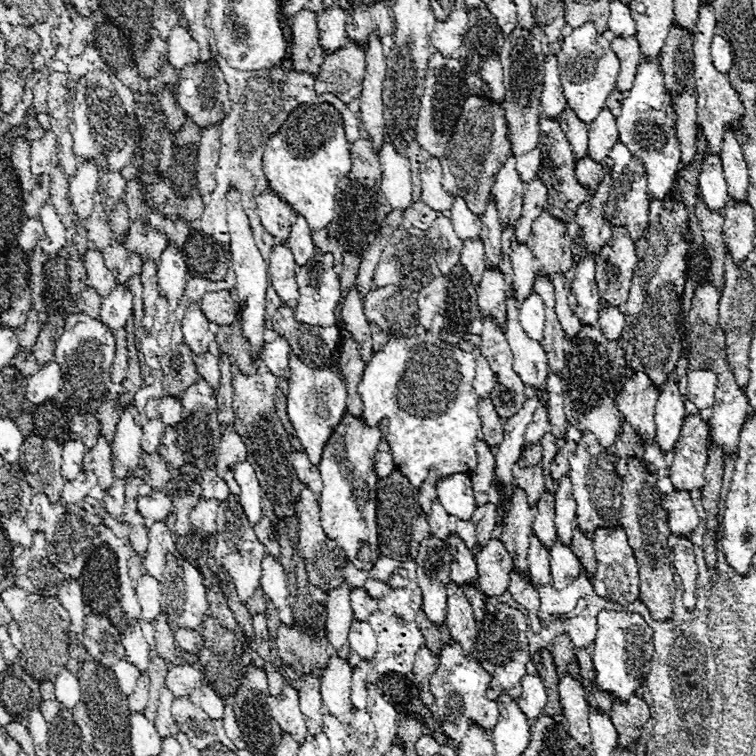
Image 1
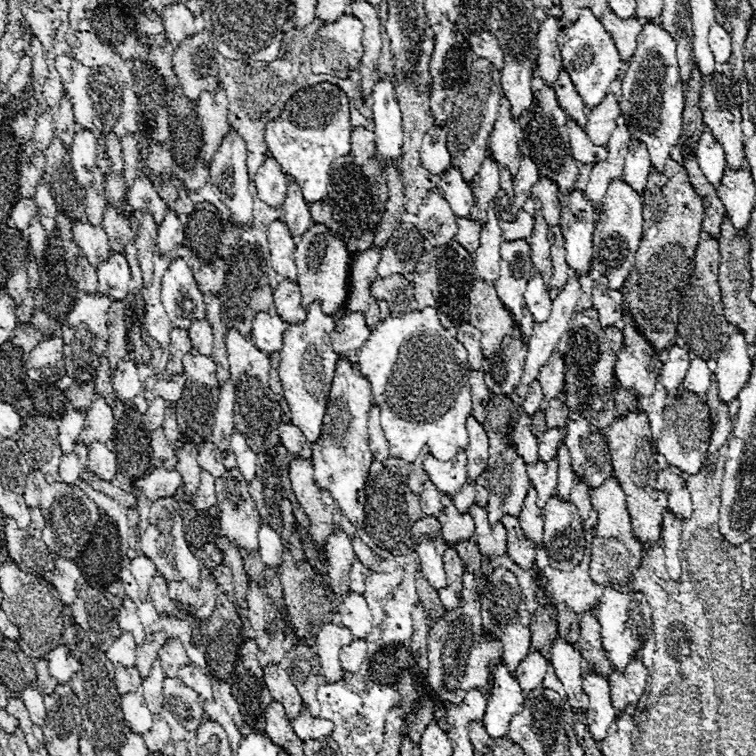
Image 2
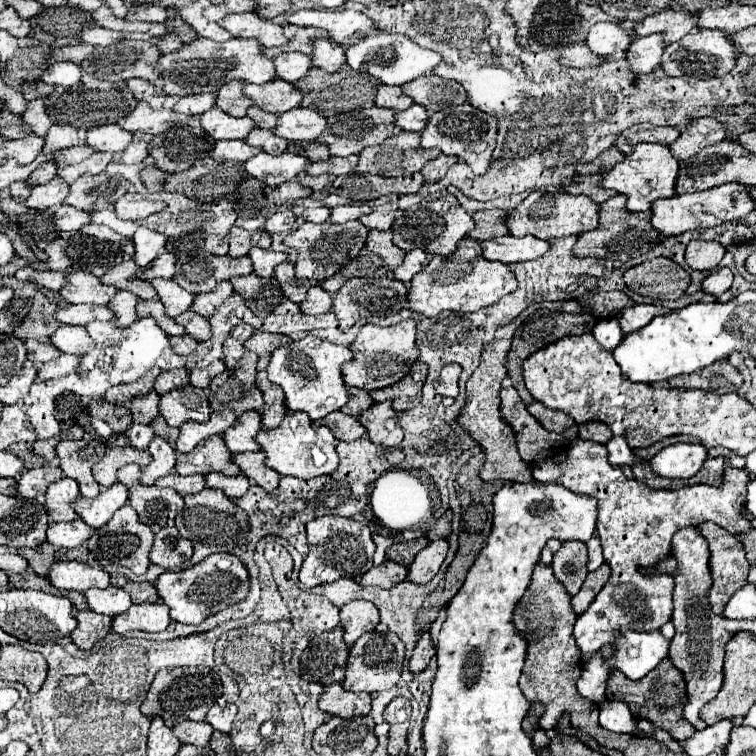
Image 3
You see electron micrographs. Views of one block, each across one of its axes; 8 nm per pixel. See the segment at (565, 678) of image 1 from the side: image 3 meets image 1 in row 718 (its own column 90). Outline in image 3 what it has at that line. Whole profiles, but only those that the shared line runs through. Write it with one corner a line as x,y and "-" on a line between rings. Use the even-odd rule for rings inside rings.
54,562
48,572
48,580
56,588
86,592
88,588
106,588
110,586
110,576
82,562

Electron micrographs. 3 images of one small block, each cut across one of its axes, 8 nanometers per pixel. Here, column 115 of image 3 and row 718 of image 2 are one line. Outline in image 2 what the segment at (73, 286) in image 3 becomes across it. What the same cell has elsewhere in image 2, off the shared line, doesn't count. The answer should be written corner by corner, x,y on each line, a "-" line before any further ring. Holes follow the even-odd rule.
268,666
264,668
264,682
272,700
278,700
286,708
286,718
292,722
302,710
302,698
292,684
288,672
280,666

